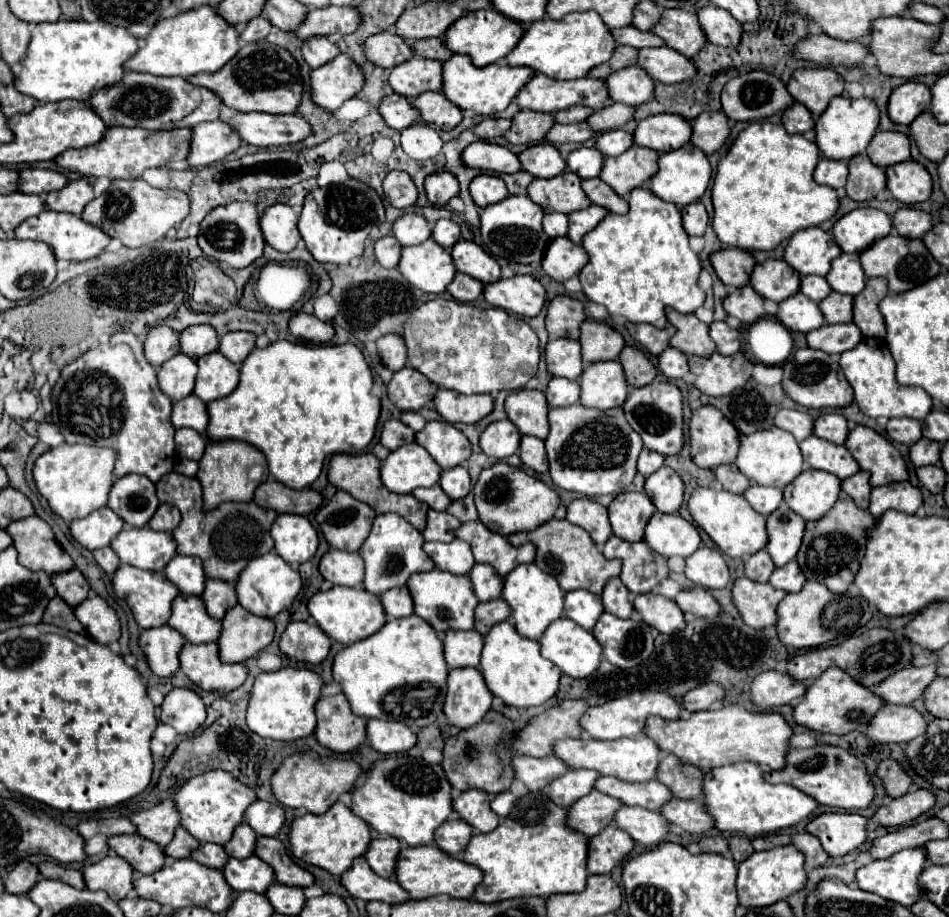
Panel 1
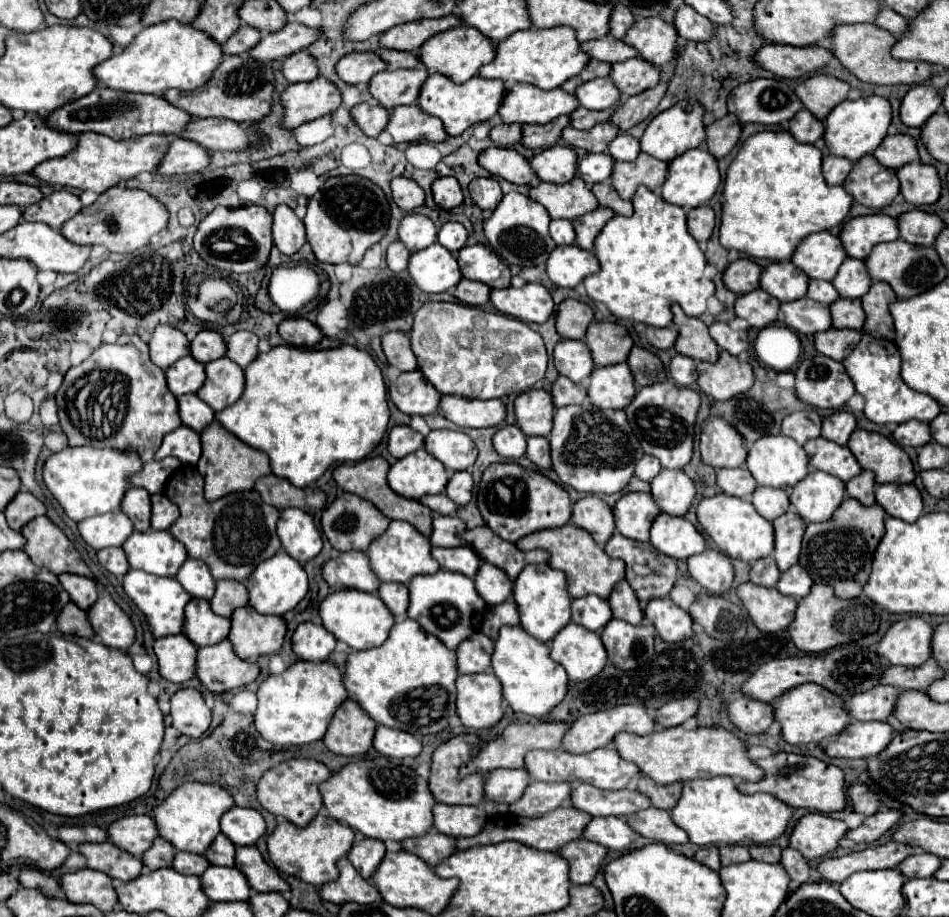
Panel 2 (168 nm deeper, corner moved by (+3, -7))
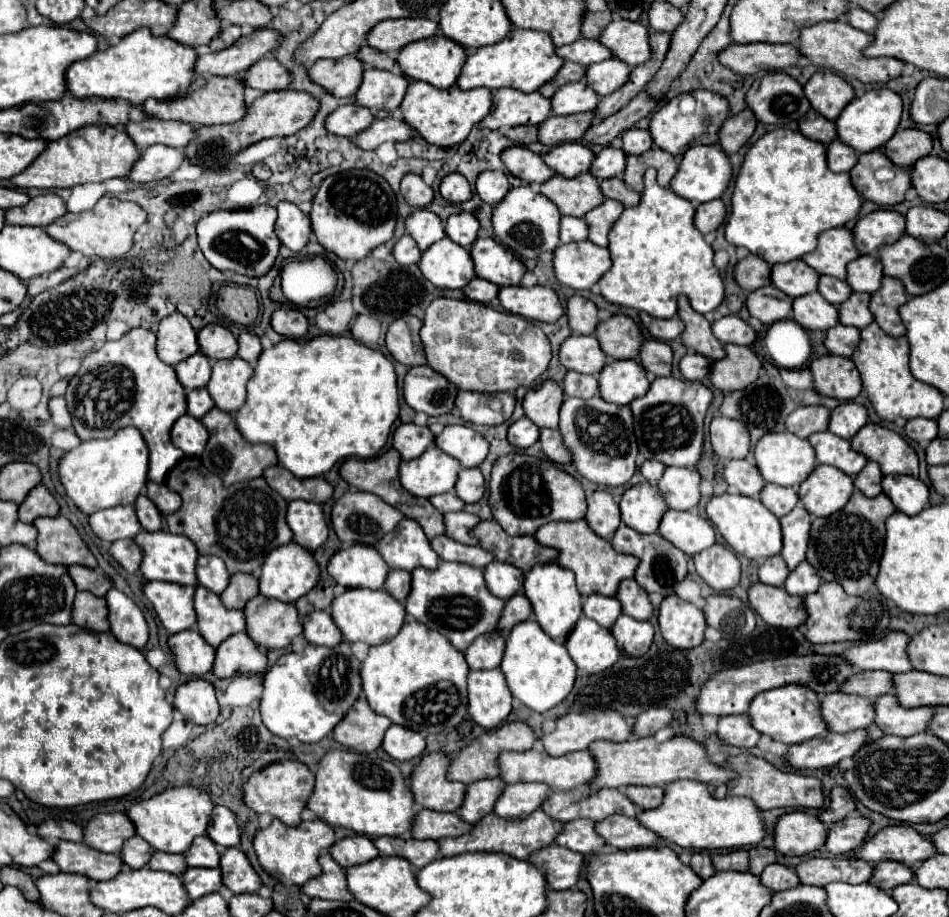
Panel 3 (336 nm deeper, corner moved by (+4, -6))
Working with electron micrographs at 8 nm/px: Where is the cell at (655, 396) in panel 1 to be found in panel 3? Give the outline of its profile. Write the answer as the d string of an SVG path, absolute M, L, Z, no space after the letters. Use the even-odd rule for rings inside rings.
M656 378L650 386L650 390L642 396L636 398L630 408L634 412L634 430L638 438L638 450L644 458L656 458L666 466L686 466L694 468L702 456L704 448L704 416L706 410L712 404L712 388L704 386L702 382L690 382L682 378Z

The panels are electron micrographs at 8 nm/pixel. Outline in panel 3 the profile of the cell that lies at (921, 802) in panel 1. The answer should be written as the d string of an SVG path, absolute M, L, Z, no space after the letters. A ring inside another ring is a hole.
M856 814L850 818L844 818L840 822L834 822L828 828L828 836L826 836L824 846L830 854L836 854L836 856L848 854L864 842L868 828L870 828L870 820L856 816Z

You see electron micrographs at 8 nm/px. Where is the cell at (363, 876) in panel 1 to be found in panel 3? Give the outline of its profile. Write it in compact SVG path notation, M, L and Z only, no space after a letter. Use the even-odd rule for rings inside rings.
M324 850L320 854L320 876L308 880L302 886L302 892L310 898L324 898L324 900L352 900L352 894L346 886L344 870L332 860L332 856Z

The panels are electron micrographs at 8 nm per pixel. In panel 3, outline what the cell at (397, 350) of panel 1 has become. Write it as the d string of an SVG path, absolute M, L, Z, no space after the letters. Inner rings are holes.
M412 314L400 316L396 322L390 324L386 332L386 348L394 360L398 360L404 366L426 364L424 346L418 334L420 328L422 320Z

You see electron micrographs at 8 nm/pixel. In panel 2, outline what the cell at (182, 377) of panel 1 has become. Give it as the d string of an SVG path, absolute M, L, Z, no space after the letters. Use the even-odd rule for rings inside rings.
M191 355L179 359L169 369L165 369L167 387L175 397L195 393L205 381L205 367L199 361L193 361Z

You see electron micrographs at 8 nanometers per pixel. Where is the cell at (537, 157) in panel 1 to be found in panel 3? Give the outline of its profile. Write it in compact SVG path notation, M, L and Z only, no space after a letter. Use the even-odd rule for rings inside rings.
M566 142L550 150L548 156L544 156L544 162L556 170L556 174L562 174L566 178L578 176L580 172L588 172L594 160L594 152L590 146L582 142Z

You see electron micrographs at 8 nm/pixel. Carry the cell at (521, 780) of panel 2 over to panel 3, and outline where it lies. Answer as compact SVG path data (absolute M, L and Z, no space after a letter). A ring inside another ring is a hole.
M486 778L482 782L468 786L464 800L462 800L462 806L458 810L460 820L474 826L480 818L484 818L484 814L490 814L492 802L496 802L496 794L502 788L504 788L504 782L500 778L492 778L492 780Z

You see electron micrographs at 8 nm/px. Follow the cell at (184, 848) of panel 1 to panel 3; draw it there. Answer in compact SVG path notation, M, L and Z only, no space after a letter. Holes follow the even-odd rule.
M132 836L128 838L128 842L124 842L120 850L120 860L130 868L144 868L148 864L150 854L154 854L154 850L144 842L144 838Z

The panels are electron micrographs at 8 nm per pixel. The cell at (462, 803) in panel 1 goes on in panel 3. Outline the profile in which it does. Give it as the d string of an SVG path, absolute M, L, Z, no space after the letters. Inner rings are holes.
M418 810L412 822L412 838L416 840L440 840L446 836L460 836L472 830L466 822L460 822L454 812L434 812L434 810Z

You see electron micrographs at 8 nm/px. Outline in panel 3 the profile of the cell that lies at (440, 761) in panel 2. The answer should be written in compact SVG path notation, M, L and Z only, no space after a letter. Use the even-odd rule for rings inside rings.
M442 752L426 754L410 774L414 802L436 812L456 812L464 800L466 786L446 780L448 756Z

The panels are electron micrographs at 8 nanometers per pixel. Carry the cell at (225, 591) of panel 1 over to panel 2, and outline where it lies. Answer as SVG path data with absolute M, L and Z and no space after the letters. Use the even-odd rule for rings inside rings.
M217 581L217 589L211 603L211 609L221 617L231 617L231 613L247 603L247 591L243 583L237 581Z

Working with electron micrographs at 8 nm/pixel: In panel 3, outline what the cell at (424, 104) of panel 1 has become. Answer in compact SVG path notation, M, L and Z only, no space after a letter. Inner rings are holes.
M384 118L374 120L366 130L358 132L352 138L352 144L362 150L376 150L382 142L402 142L412 136L412 130L408 130L408 126L404 126L398 118Z

